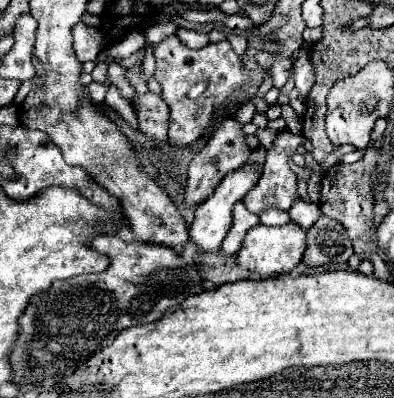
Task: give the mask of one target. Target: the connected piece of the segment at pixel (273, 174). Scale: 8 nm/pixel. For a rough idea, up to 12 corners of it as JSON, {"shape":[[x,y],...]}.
{"shape":[[288,130],[268,150],[264,172],[244,196],[258,215],[268,206],[290,210],[298,176],[290,160],[306,138]]}

